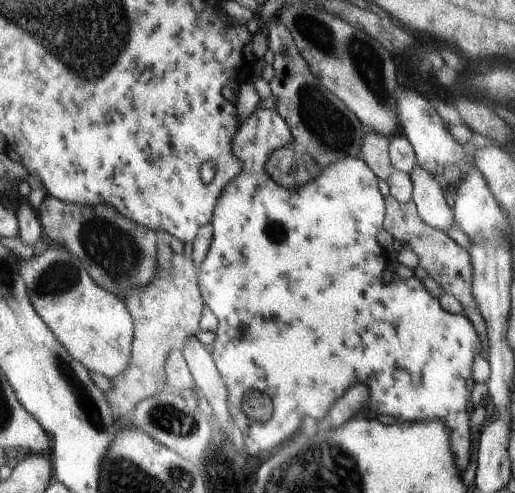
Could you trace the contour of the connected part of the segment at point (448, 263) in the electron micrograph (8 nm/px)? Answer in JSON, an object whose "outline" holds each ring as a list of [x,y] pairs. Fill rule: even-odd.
{"outline":[[[391,194],[384,198],[385,201],[385,220],[383,228],[392,235],[393,239],[400,241],[404,245],[411,247],[418,257],[419,265],[432,277],[440,287],[450,295],[454,295],[460,301],[464,315],[470,320],[480,341],[486,345],[481,348],[480,356],[487,359],[489,356],[489,337],[487,335],[487,325],[480,315],[472,293],[472,266],[469,253],[460,247],[446,232],[429,226],[417,212],[414,202],[401,204],[396,201]]]}

